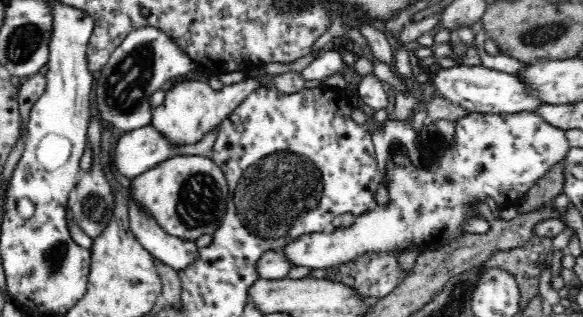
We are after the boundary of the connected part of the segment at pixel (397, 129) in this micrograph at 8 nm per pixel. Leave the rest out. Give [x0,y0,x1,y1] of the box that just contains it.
[372,118,421,181]

